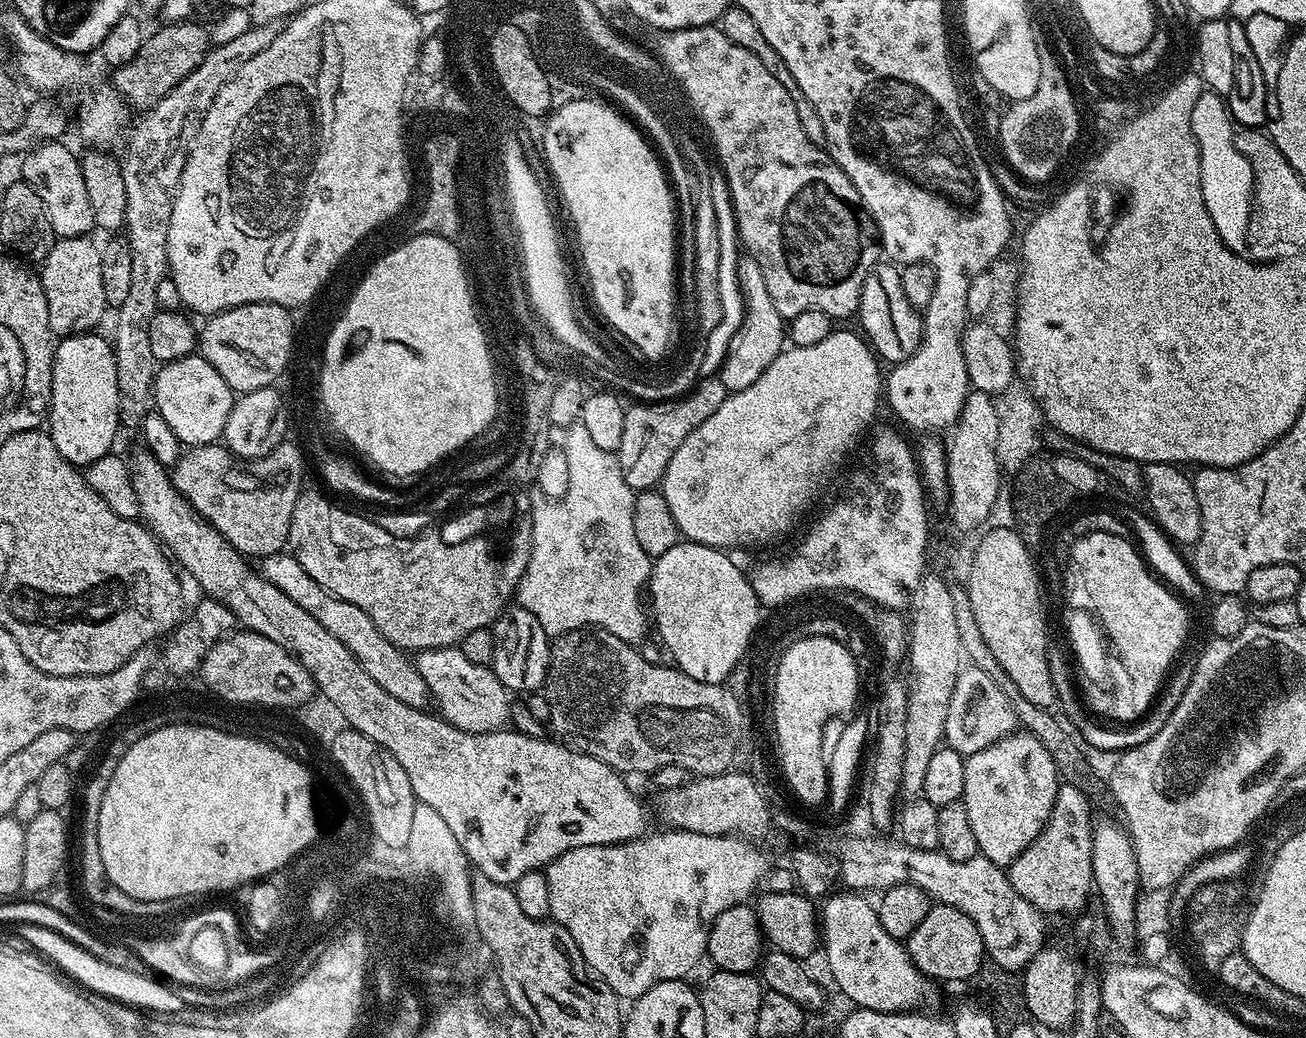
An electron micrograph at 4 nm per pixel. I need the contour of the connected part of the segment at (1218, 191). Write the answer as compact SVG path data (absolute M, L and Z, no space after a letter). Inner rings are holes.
M1211 90L1204 91L1198 102L1194 102L1194 111L1190 113L1190 126L1194 130L1194 138L1200 151L1202 198L1206 202L1206 210L1210 210L1210 222L1214 222L1214 230L1218 230L1218 238L1222 238L1222 242L1230 251L1243 253L1248 247L1248 223L1252 209L1252 167L1236 145L1237 129L1228 110L1227 99Z

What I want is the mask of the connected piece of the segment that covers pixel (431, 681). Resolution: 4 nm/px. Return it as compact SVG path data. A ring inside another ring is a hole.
M459 647L431 648L421 652L415 657L414 667L422 674L422 678L426 678L426 686L434 697L435 703L436 700L440 703L439 715L458 730L463 732L495 732L503 729L509 723L508 698L510 698L510 692L495 677L491 667L483 668L470 662L470 658L466 658L466 654L462 654Z

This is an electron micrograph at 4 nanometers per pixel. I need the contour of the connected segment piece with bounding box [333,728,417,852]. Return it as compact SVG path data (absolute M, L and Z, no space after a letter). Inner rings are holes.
M343 728L333 747L348 774L352 774L354 778L359 801L365 815L366 812L368 814L367 825L371 835L381 845L390 846L396 852L402 851L410 840L411 823L414 822L414 810L417 805L406 772L396 758L360 731Z

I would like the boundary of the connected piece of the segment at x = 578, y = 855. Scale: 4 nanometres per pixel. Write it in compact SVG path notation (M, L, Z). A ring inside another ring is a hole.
M664 830L661 836L645 835L643 838L629 840L622 844L595 844L594 846L582 846L572 848L567 852L572 857L572 864L576 868L568 868L572 872L572 880L564 880L564 876L547 876L548 880L560 880L560 884L548 884L550 892L556 892L556 896L550 896L550 906L556 904L560 912L551 915L551 919L561 924L570 932L570 937L578 944L582 957L590 968L608 983L620 998L635 998L641 996L646 990L650 990L658 982L663 980L684 980L687 972L701 959L705 959L708 951L708 929L716 920L717 914L730 906L738 906L745 903L748 895L756 888L756 883L763 881L770 871L768 856L755 843L749 842L739 835L707 836L706 834L694 834L679 830Z

